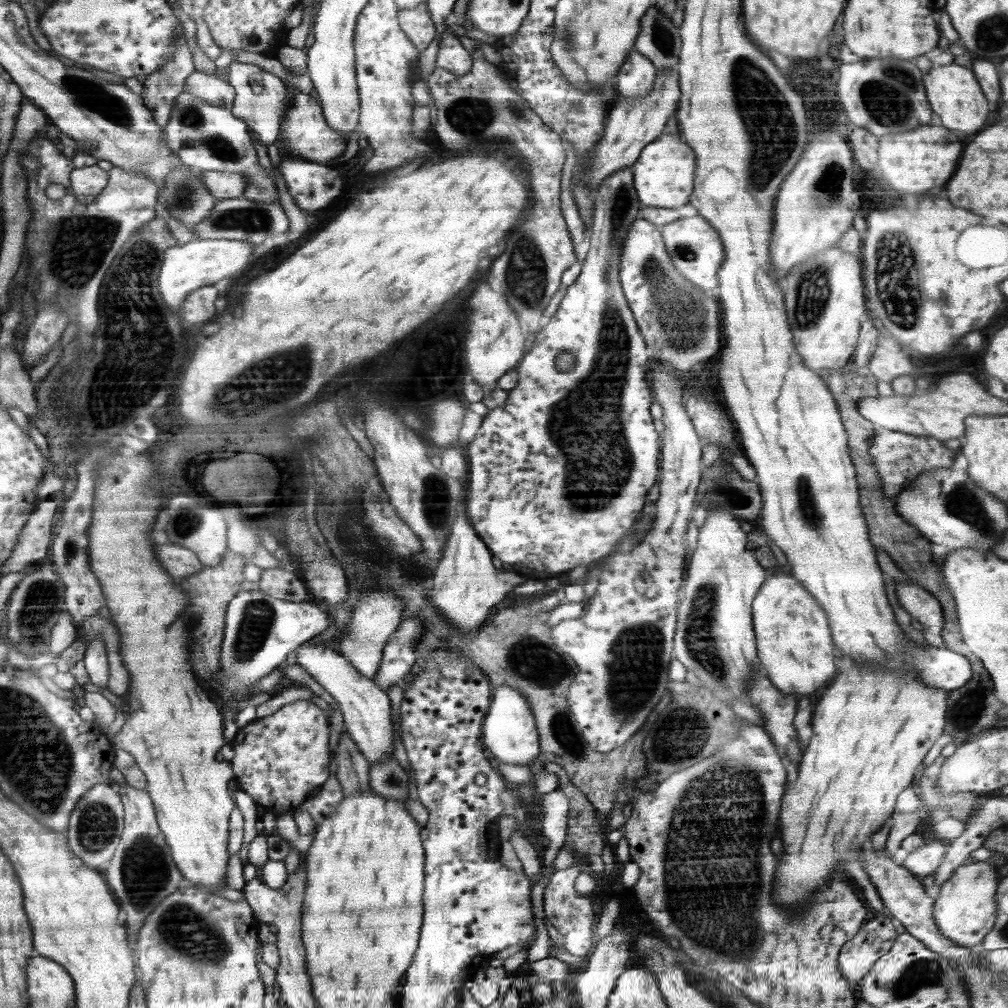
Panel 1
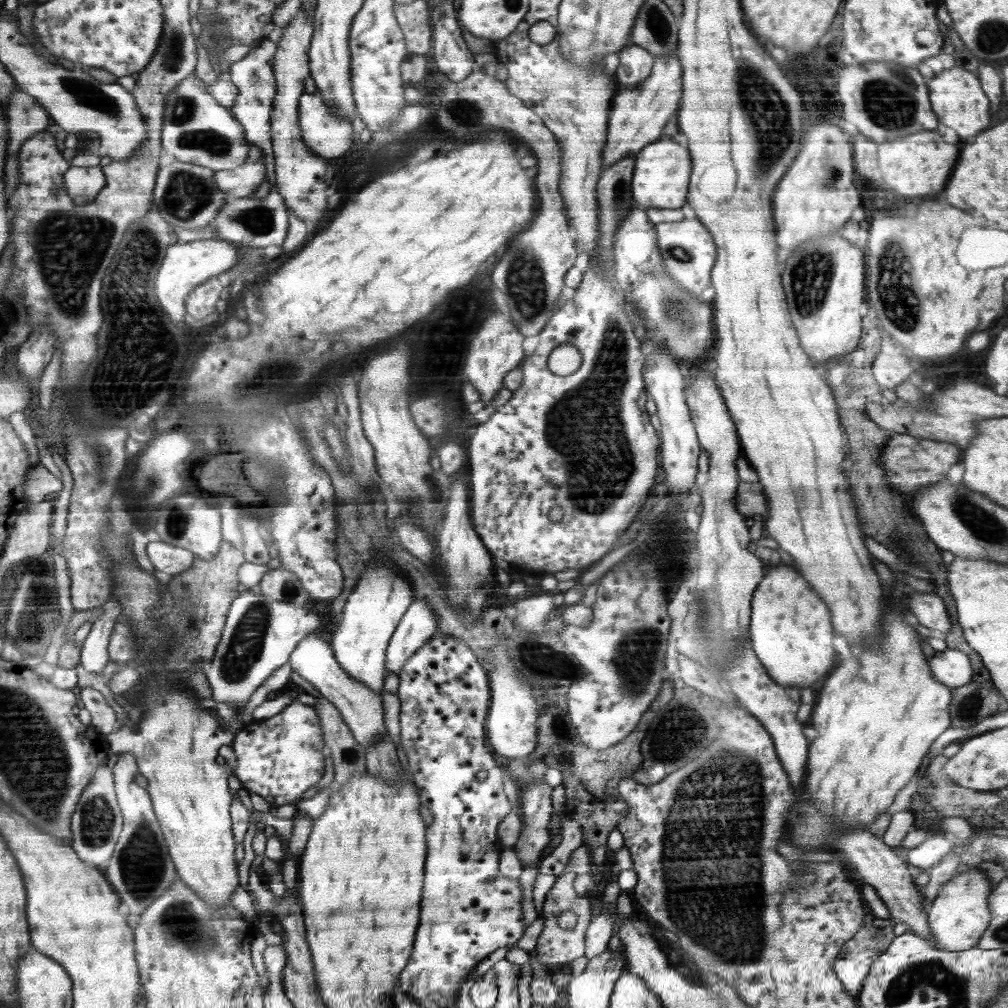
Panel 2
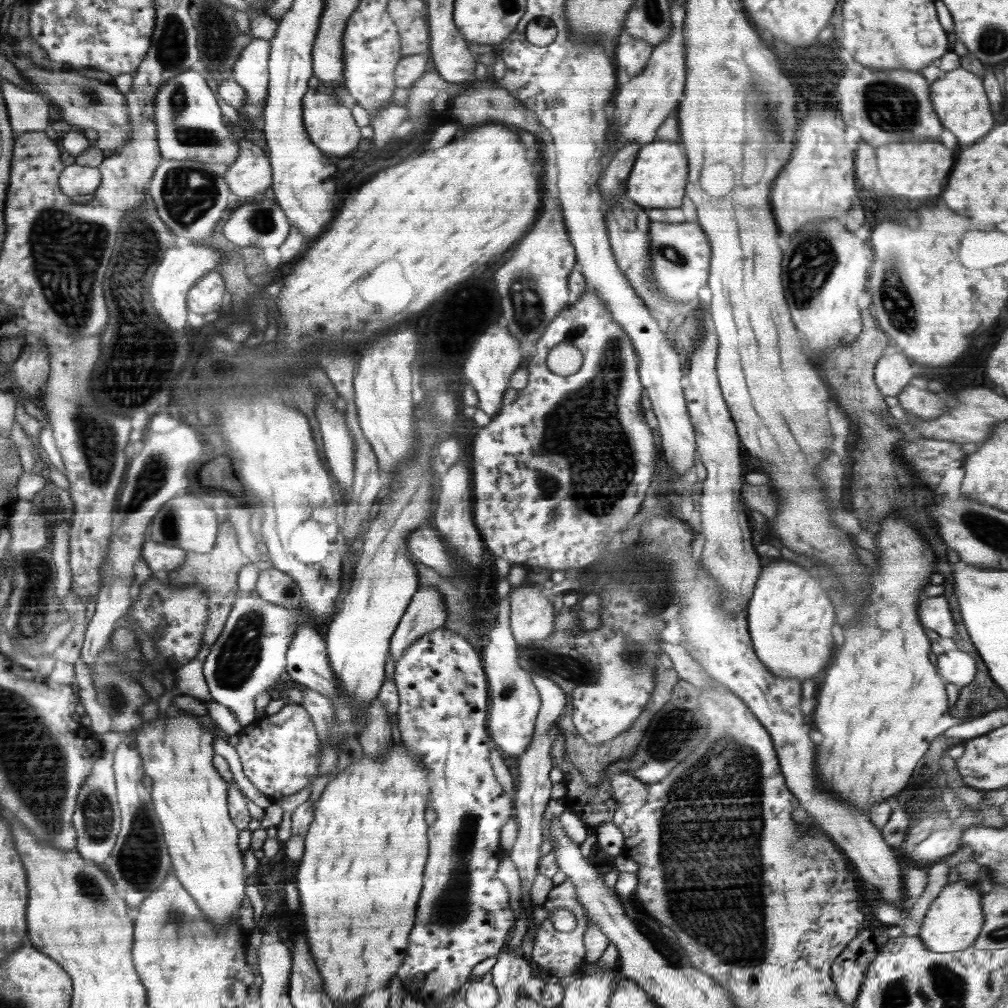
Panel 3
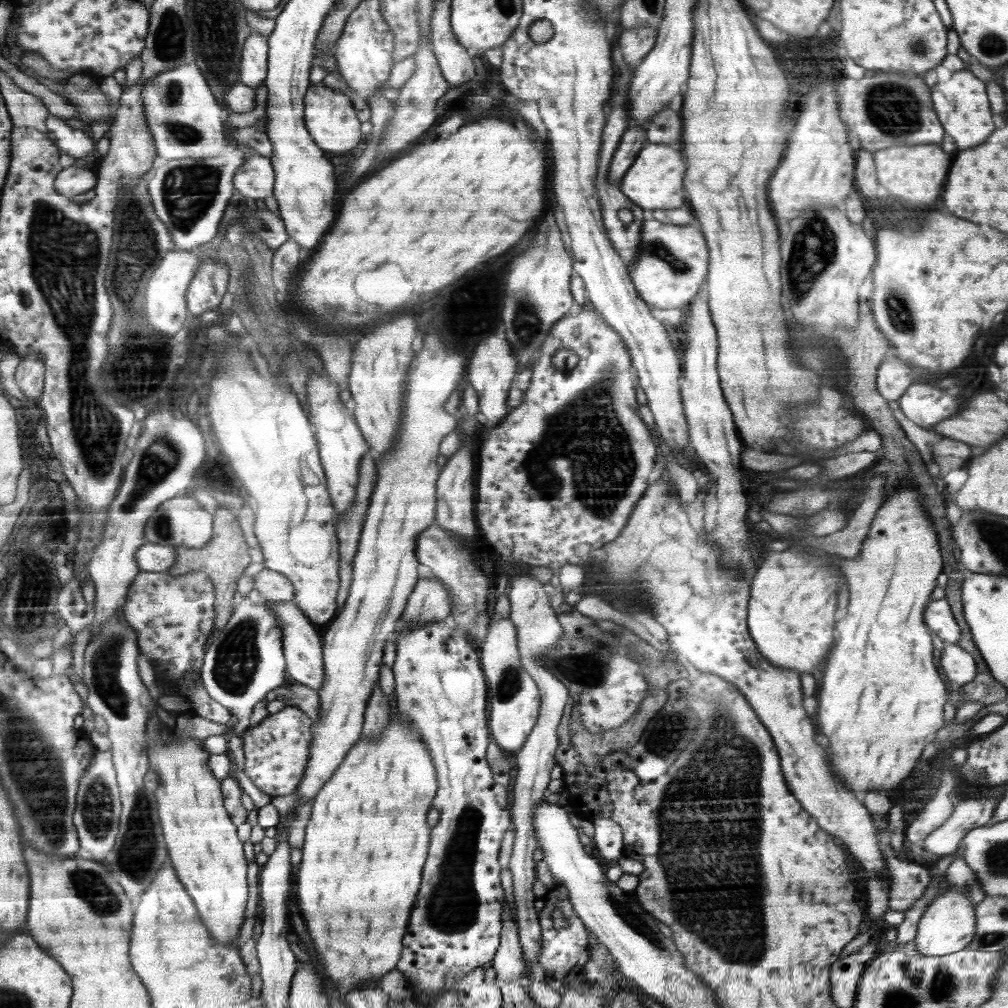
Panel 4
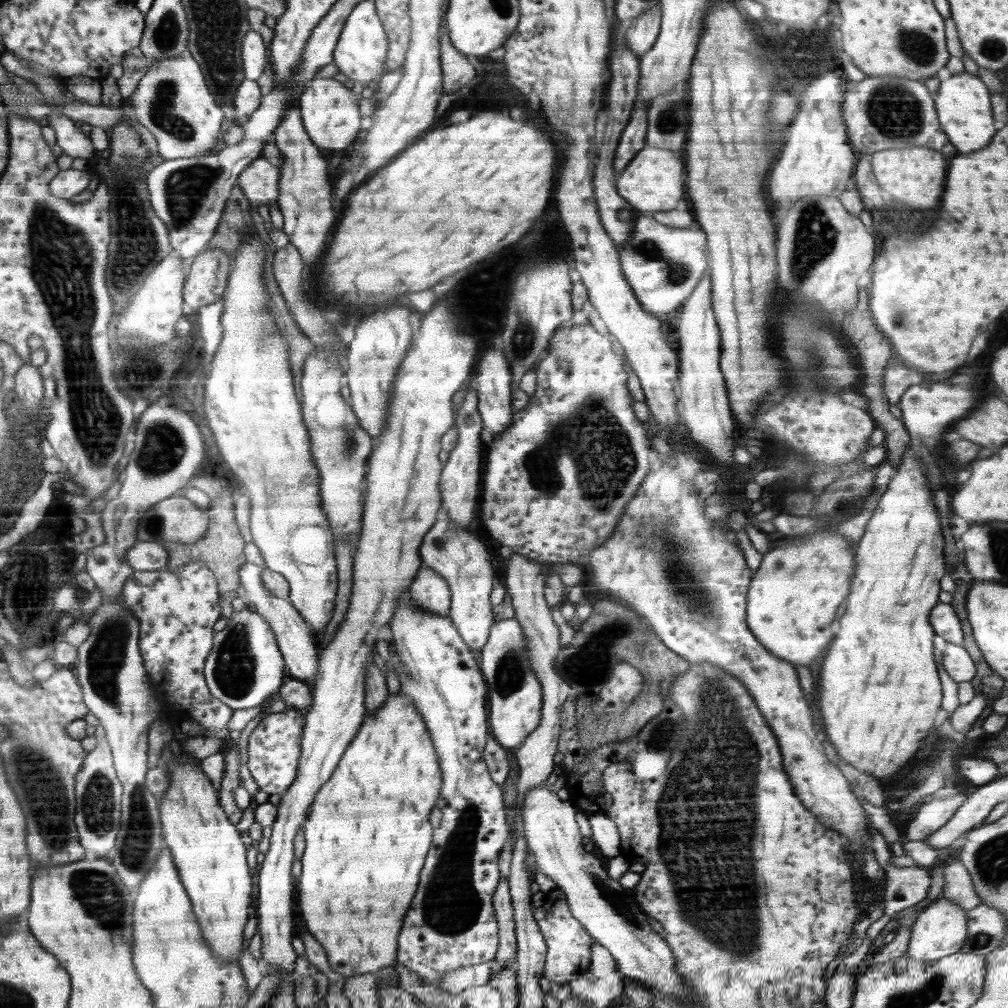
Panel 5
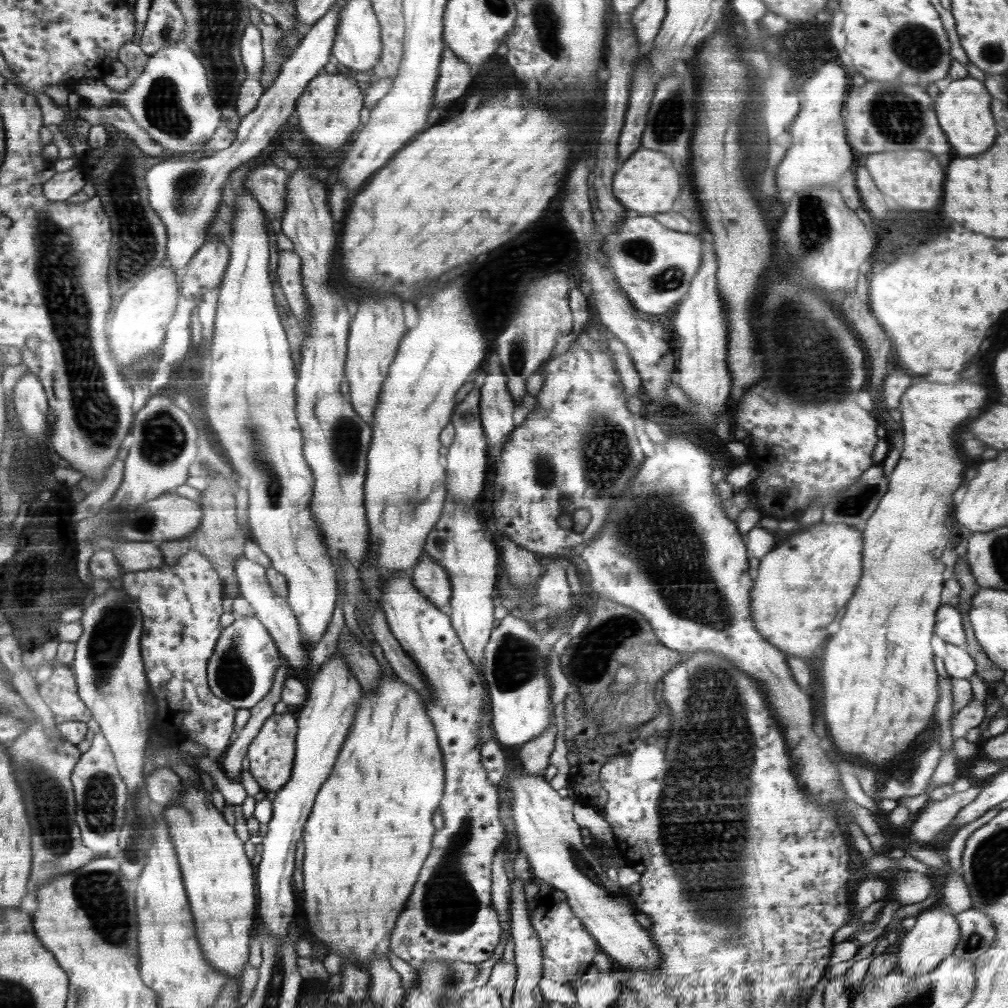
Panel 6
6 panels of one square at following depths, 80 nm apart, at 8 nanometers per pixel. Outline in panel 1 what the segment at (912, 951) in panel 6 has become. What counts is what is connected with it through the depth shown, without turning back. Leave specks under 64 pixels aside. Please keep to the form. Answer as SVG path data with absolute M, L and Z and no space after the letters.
M974 861L960 865L941 885L940 897L933 906L933 917L940 934L969 949L982 945L984 937L990 933L997 919L995 898L999 881L999 870L996 870L990 861Z

